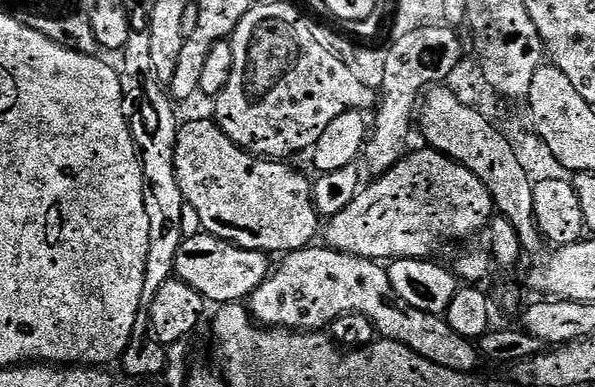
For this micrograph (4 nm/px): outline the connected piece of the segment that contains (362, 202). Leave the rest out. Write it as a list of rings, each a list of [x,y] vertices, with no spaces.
[[[430,147],[422,148],[416,153],[415,150],[408,152],[392,169],[378,174],[372,185],[370,182],[359,190],[353,203],[349,203],[349,207],[345,207],[341,215],[330,218],[325,227],[326,248],[380,263],[400,261],[403,257],[427,259],[434,254],[431,253],[434,249],[441,248],[450,237],[455,241],[467,241],[490,226],[496,212],[495,199],[485,183],[481,183],[481,179],[477,179],[473,171],[454,158]]]

